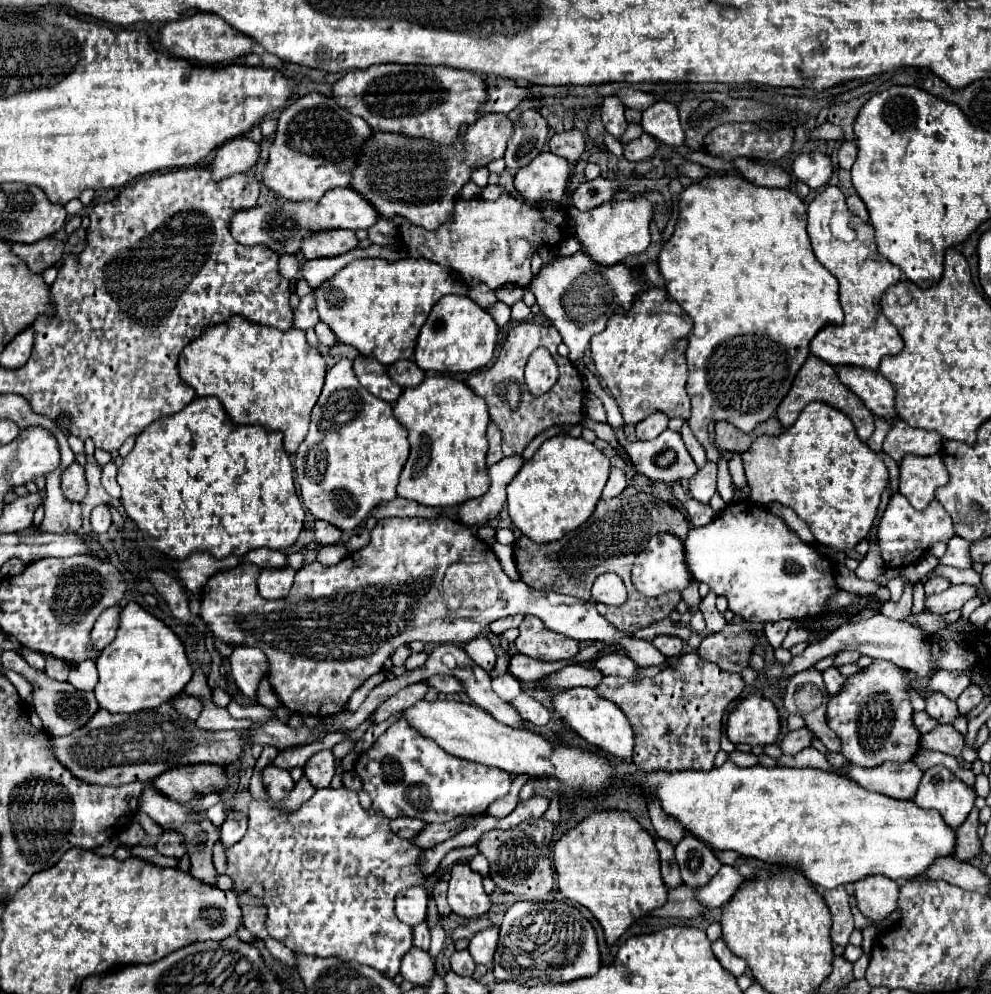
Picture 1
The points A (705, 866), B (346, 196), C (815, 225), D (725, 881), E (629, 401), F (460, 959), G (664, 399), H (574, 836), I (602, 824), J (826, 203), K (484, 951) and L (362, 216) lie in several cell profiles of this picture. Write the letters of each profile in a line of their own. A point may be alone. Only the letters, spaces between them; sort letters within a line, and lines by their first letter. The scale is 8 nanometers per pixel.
A
B L
C J
D
E G
F
H I
K

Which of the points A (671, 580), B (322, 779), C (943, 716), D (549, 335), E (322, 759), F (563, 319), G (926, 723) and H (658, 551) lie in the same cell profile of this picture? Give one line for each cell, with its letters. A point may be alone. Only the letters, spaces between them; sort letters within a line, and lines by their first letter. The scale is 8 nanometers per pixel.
A H
B E
C
D
F
G

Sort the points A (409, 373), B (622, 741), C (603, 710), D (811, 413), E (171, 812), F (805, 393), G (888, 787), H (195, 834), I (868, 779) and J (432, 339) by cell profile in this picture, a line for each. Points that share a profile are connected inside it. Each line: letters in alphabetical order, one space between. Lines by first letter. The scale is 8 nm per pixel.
A
B C
D
E H
F
G I
J

